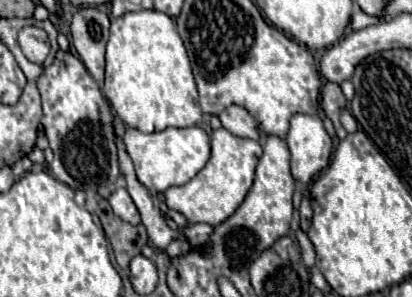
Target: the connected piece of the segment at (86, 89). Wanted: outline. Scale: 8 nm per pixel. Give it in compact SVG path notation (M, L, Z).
M58 51L54 63L36 79L36 85L42 95L42 125L54 151L54 161L50 163L52 175L72 189L84 191L96 191L100 185L110 187L116 183L122 173L116 151L114 113L82 61L72 53Z

